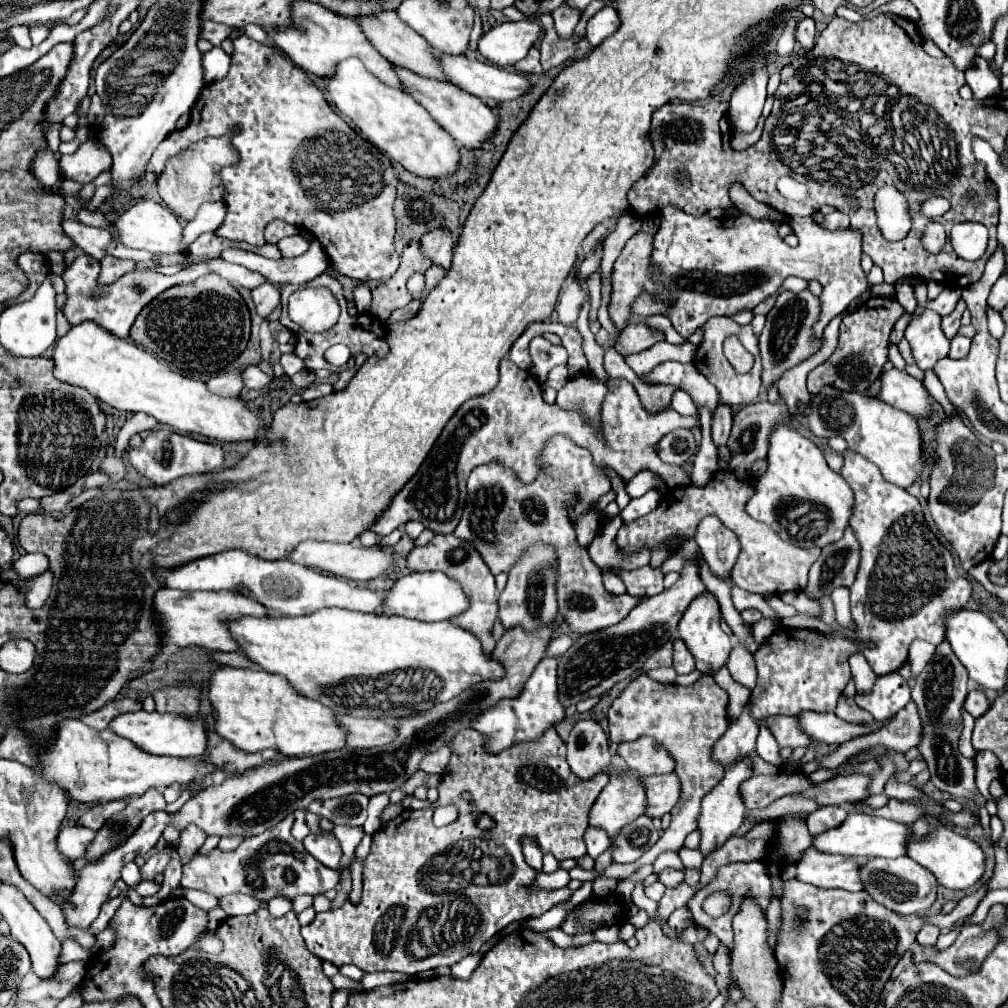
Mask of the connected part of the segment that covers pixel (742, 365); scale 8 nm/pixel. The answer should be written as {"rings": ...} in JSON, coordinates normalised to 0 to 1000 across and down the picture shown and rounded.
{"rings":[[[721,334],[719,336],[719,354],[731,366],[733,370],[741,370],[748,361],[748,354],[737,346],[737,342],[731,338],[731,334]]]}

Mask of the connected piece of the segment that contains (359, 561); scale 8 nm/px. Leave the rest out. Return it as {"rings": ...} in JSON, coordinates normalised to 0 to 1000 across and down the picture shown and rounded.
{"rings":[[[301,537],[299,541],[295,541],[289,549],[287,555],[291,559],[299,559],[303,563],[314,564],[316,568],[328,568],[334,572],[344,572],[350,576],[364,576],[364,574],[372,574],[378,568],[382,568],[388,561],[388,549],[378,545],[378,543],[360,543],[360,541],[334,541],[334,539],[314,539],[314,537]]]}

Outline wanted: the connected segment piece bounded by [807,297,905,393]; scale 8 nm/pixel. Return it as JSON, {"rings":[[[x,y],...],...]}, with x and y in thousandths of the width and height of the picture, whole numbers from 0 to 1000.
{"rings":[[[862,295],[846,313],[838,313],[834,318],[834,330],[832,330],[832,342],[826,348],[826,352],[809,364],[801,372],[801,386],[803,390],[811,390],[816,382],[826,382],[836,388],[850,388],[858,390],[866,378],[870,378],[878,358],[880,358],[880,342],[882,332],[888,322],[888,318],[898,309],[886,295]]]}

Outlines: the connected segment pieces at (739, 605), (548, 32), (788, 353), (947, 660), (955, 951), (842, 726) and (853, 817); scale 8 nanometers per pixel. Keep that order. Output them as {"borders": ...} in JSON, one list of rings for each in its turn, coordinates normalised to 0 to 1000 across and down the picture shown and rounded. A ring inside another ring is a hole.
{"borders":[[[[724,571],[725,578],[725,590],[727,594],[727,599],[729,603],[735,607],[739,604],[749,603],[752,604],[758,612],[773,612],[772,608],[769,608],[761,597],[757,594],[754,589],[744,588],[737,584],[732,584],[730,580],[727,579]]],[[[547,15],[537,17],[537,25],[541,29],[541,39],[537,41],[537,64],[541,70],[559,64],[568,63],[572,59],[572,43],[570,39],[555,39],[553,31],[549,31],[549,19]]],[[[791,291],[789,295],[771,295],[767,307],[761,311],[761,320],[757,330],[753,332],[753,348],[757,370],[757,384],[767,384],[779,368],[791,364],[799,356],[807,354],[816,344],[816,334],[807,334],[807,320],[811,318],[814,309],[813,295],[805,291]]],[[[936,636],[930,640],[926,654],[920,658],[918,666],[910,672],[906,682],[906,695],[912,701],[912,709],[916,717],[916,727],[910,743],[918,751],[924,767],[924,777],[930,783],[939,785],[945,791],[965,793],[971,799],[971,807],[977,809],[979,807],[977,793],[971,789],[967,781],[967,755],[957,753],[949,743],[949,733],[955,723],[953,699],[957,695],[957,689],[959,689],[957,662],[953,662],[953,656],[947,654],[947,648],[943,646],[941,638]]],[[[985,898],[985,900],[981,902],[979,912],[977,912],[973,918],[955,920],[953,928],[947,932],[947,936],[945,936],[943,939],[939,939],[939,941],[928,941],[928,939],[912,938],[912,939],[910,939],[912,943],[906,945],[906,953],[908,953],[908,955],[914,955],[914,953],[928,955],[928,957],[932,957],[934,961],[938,961],[939,965],[947,967],[947,969],[955,969],[955,967],[959,967],[959,965],[971,961],[973,953],[985,943],[985,939],[987,939],[989,934],[991,934],[991,930],[989,930],[989,926],[985,924],[985,920],[995,912],[995,908],[997,908],[997,898]]],[[[791,707],[791,717],[801,727],[807,735],[816,735],[822,739],[834,739],[846,731],[864,727],[872,723],[876,717],[868,715],[864,721],[862,719],[848,719],[832,713],[828,707]]],[[[844,805],[842,811],[826,822],[820,822],[805,832],[805,838],[813,846],[826,846],[826,848],[838,848],[838,850],[894,850],[898,848],[898,836],[902,828],[918,828],[920,818],[912,813],[904,820],[898,820],[896,816],[880,814],[874,811],[864,811],[858,807]]]]}

